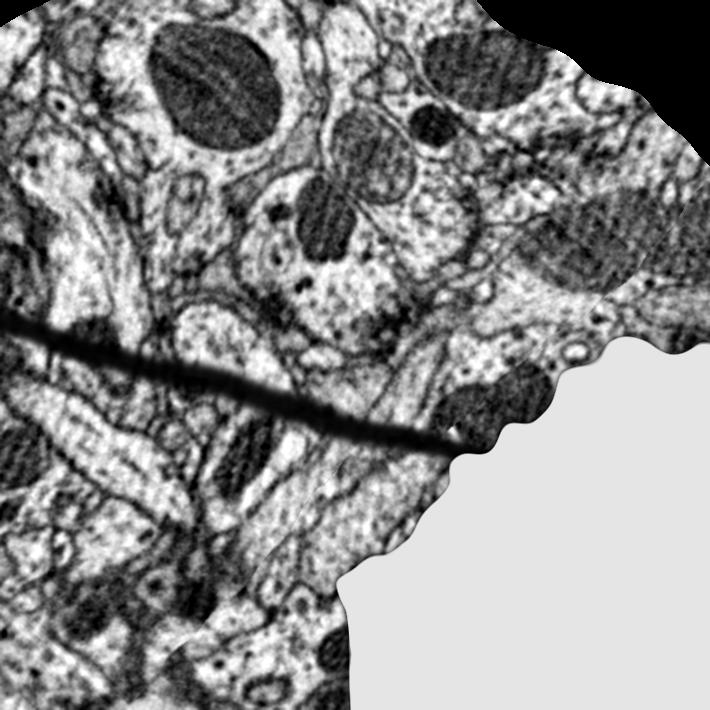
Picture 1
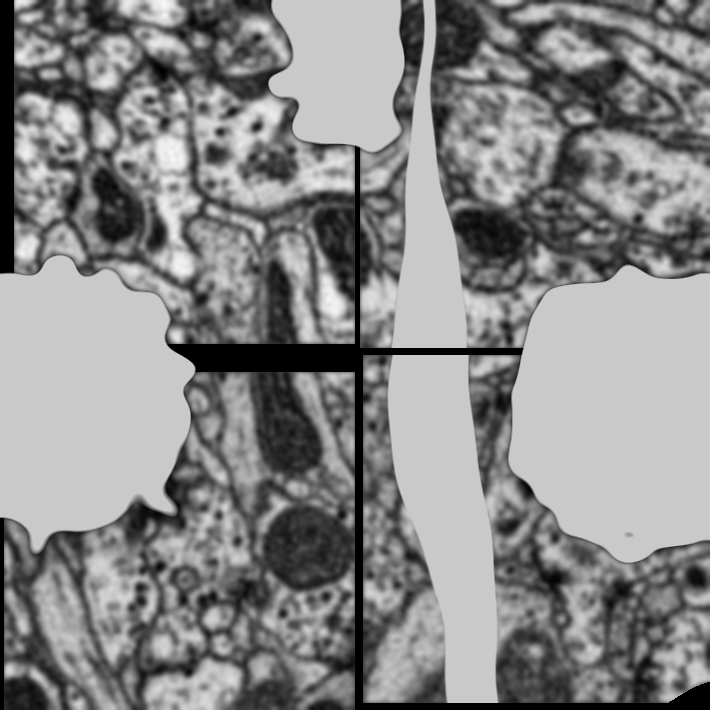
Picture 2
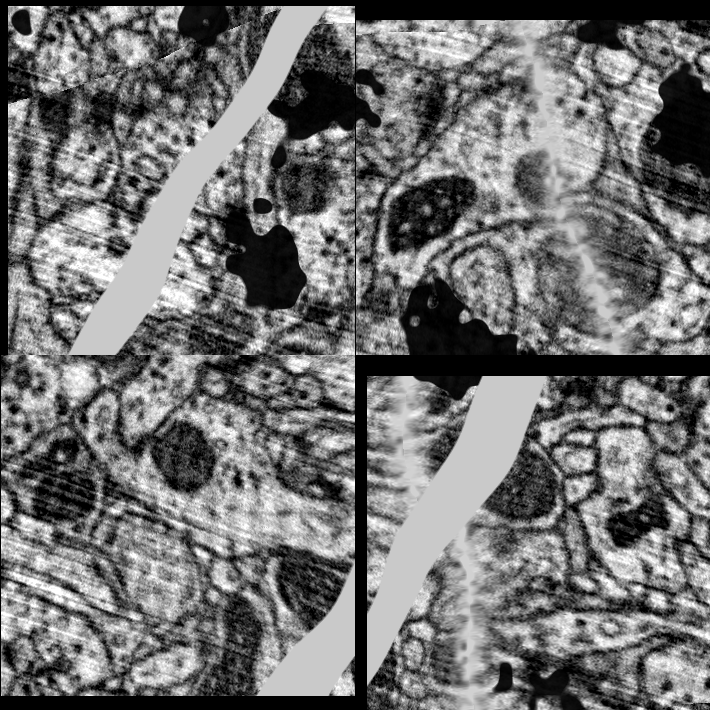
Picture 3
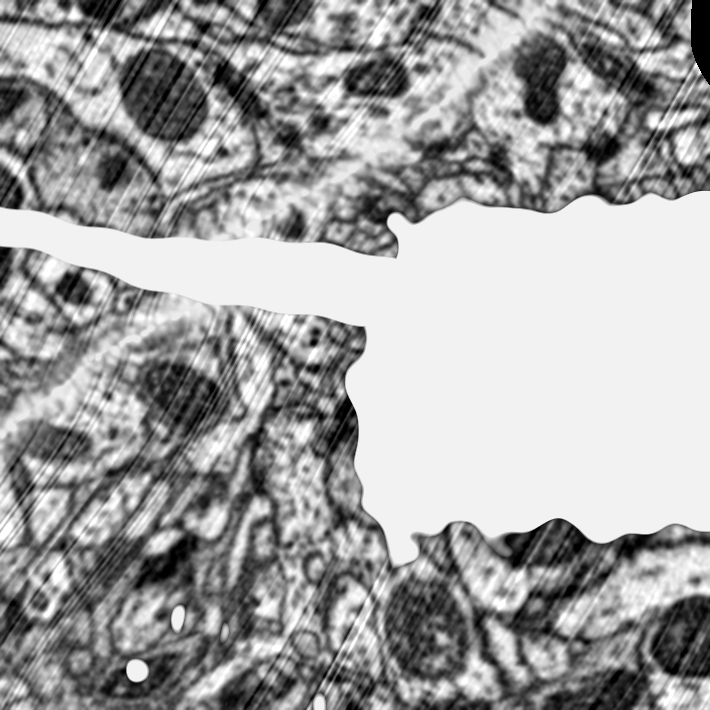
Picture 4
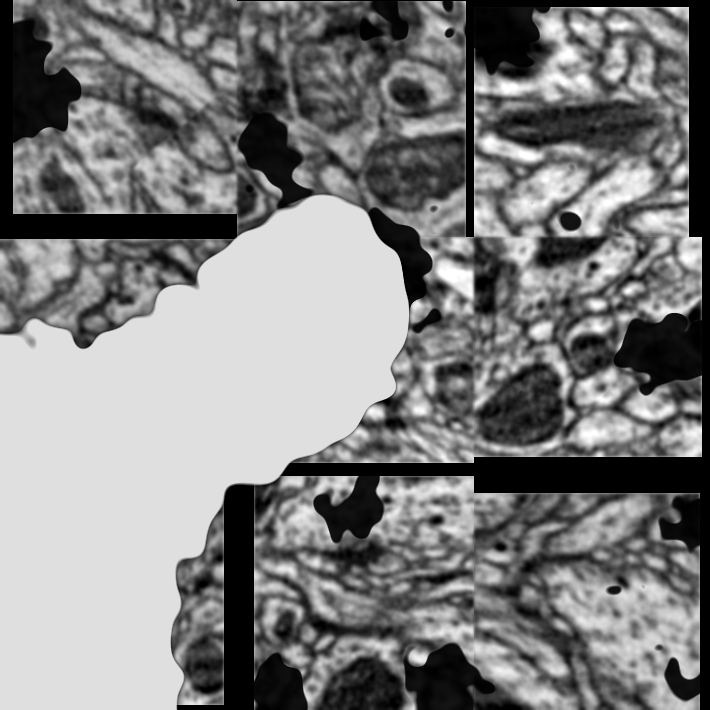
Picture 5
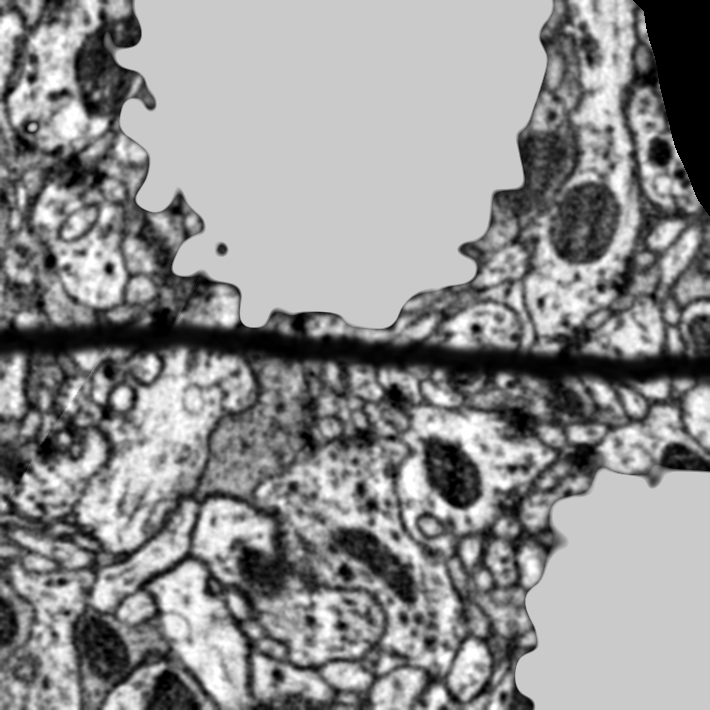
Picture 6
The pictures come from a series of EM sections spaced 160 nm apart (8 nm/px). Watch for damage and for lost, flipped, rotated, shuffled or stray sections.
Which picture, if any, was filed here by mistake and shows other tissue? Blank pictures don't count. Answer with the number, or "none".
5

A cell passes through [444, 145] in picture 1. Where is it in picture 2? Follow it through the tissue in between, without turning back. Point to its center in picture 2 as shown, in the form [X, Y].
[702, 583]

